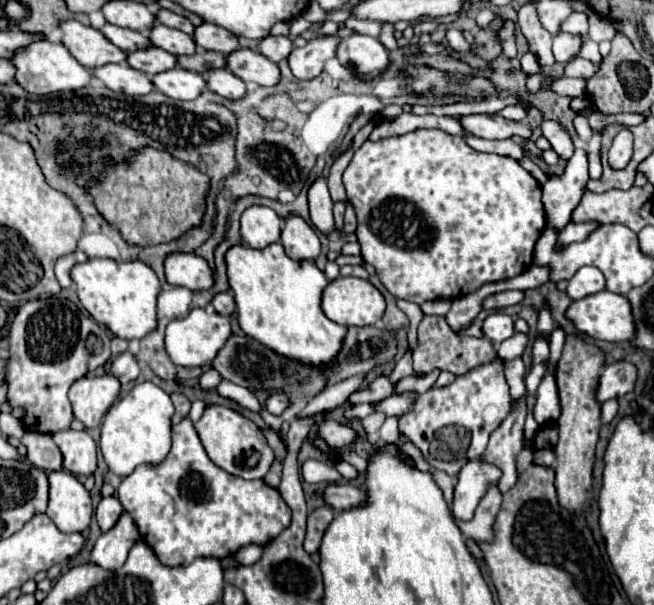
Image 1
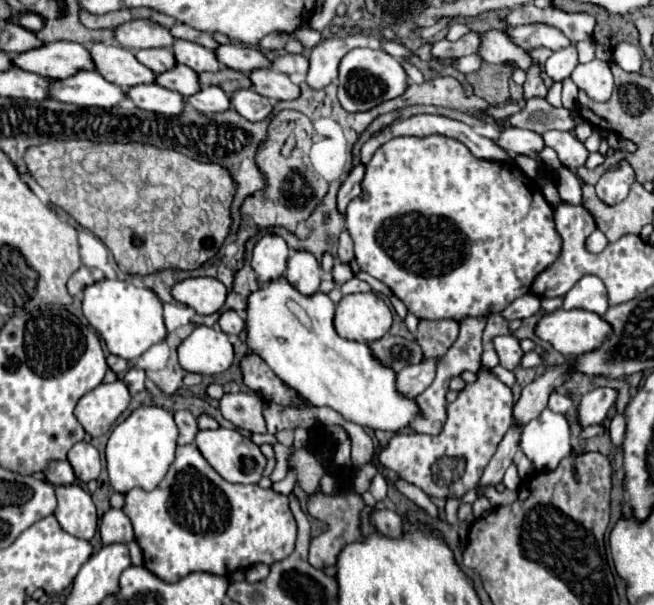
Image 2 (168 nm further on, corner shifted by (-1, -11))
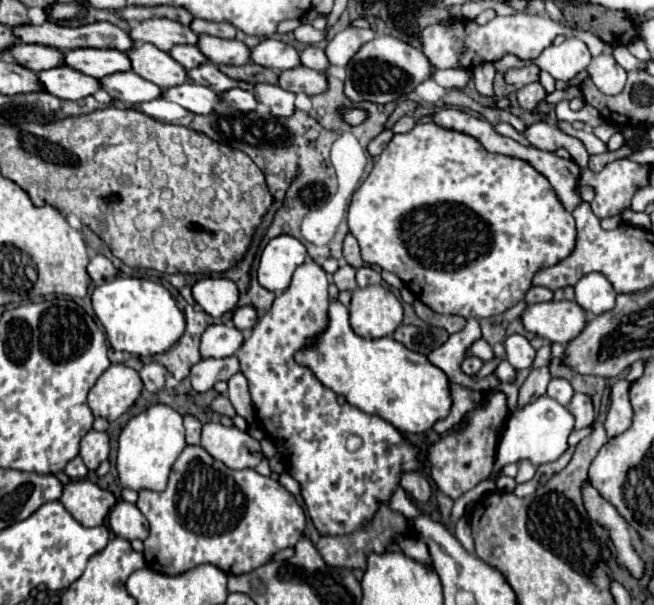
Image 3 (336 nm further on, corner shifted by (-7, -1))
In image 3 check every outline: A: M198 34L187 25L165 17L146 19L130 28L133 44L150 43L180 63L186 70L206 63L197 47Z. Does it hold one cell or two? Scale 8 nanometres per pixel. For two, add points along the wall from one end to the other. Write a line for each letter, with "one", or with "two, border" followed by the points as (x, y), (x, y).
A: two, border (196, 45), (178, 43), (174, 44), (167, 51)

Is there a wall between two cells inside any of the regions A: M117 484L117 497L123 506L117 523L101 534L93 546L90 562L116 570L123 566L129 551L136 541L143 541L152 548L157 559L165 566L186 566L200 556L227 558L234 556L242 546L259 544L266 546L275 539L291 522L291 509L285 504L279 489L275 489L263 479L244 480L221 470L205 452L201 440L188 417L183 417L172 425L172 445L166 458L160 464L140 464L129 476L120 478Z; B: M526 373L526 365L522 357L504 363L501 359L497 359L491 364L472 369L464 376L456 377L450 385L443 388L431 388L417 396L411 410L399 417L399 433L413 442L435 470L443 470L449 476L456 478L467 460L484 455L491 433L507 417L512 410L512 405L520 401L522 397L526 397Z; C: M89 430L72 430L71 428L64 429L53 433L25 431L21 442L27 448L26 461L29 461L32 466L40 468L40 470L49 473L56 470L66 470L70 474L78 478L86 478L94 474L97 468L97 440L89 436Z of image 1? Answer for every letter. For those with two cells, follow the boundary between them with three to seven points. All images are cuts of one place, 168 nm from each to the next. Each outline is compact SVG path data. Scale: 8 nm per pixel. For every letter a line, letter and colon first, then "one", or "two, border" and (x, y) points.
A: two, border (123, 509), (130, 515), (140, 538)
B: two, border (504, 363), (503, 374), (513, 403)
C: two, border (51, 433), (51, 438), (61, 454), (62, 468)

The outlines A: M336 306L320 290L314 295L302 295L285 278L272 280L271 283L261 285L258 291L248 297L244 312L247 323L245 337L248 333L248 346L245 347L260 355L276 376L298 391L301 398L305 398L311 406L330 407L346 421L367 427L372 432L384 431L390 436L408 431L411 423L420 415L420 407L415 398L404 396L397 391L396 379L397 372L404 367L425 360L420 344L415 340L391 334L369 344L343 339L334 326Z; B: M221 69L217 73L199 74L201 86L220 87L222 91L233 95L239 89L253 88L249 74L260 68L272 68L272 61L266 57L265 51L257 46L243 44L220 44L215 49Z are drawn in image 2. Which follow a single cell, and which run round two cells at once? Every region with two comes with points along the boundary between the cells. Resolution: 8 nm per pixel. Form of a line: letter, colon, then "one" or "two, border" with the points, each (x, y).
A: two, border (369, 344), (368, 346), (372, 353), (396, 372)
B: two, border (221, 66), (225, 65), (248, 74)

